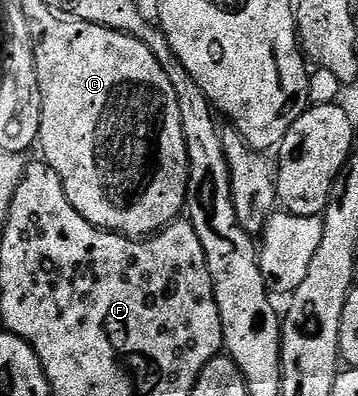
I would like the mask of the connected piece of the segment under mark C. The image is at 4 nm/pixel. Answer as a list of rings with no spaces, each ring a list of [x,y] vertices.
[[[60,21],[52,23],[48,31],[40,31],[36,35],[36,43],[31,44],[38,89],[40,90],[40,138],[38,148],[43,162],[60,178],[64,195],[70,206],[93,227],[101,228],[114,235],[122,235],[133,241],[151,237],[181,218],[188,198],[188,154],[186,141],[182,133],[182,113],[178,109],[178,97],[174,93],[174,85],[168,74],[158,65],[156,55],[148,48],[147,42],[122,31],[112,31],[109,27],[99,27],[93,23],[79,21]]]

